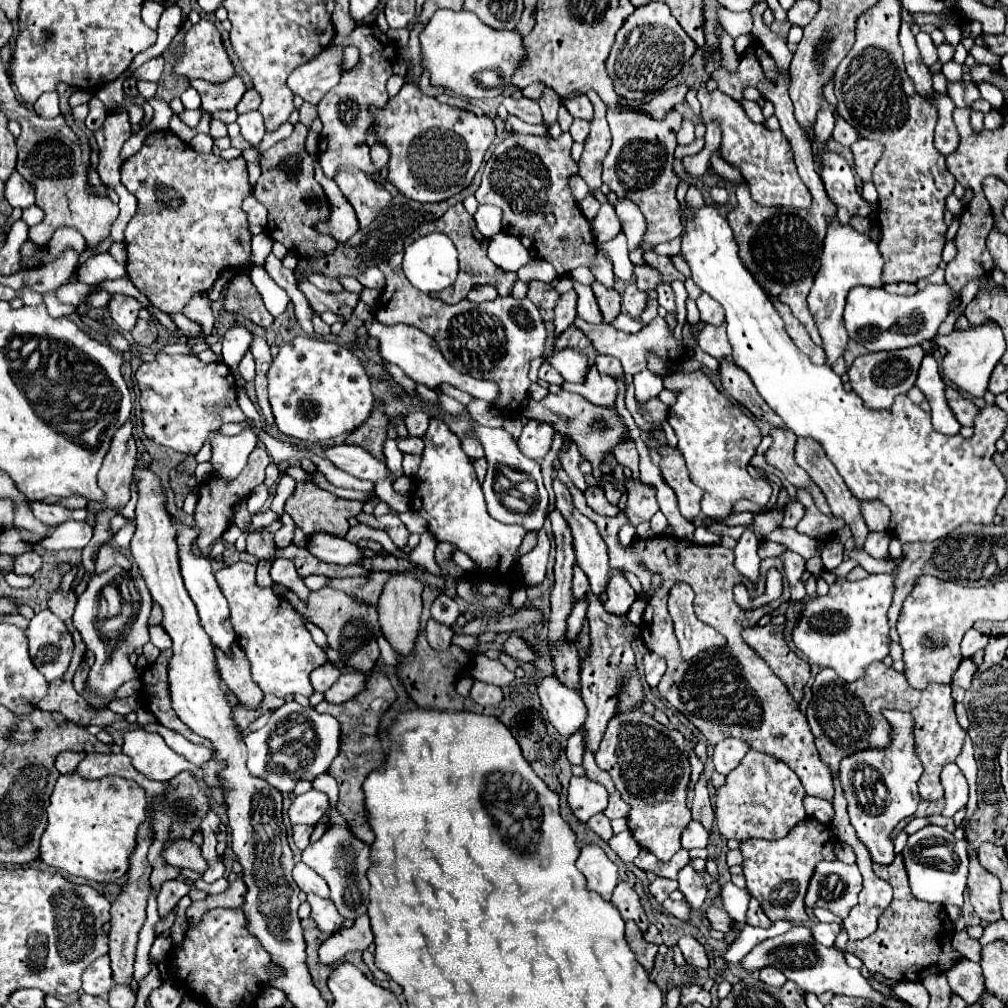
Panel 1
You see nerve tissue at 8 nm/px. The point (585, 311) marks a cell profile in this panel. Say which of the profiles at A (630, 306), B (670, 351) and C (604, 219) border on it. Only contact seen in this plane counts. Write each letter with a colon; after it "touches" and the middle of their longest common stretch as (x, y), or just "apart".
A: apart
B: touches (589, 322)
C: apart

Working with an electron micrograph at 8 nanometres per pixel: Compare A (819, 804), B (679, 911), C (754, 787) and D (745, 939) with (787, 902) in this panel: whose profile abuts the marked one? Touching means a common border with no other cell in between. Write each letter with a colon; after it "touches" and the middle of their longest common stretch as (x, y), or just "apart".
A: touches (819, 820)
B: apart
C: touches (773, 839)
D: touches (783, 920)

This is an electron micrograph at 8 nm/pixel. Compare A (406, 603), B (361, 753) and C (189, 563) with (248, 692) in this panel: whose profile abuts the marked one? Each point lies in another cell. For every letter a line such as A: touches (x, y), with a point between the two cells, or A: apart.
A: apart
B: apart
C: touches (222, 649)

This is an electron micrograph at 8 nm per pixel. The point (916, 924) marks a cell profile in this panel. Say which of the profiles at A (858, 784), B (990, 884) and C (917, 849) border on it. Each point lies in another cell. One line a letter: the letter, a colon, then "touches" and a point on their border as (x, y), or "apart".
A: touches (885, 864)
B: apart
C: touches (910, 886)

